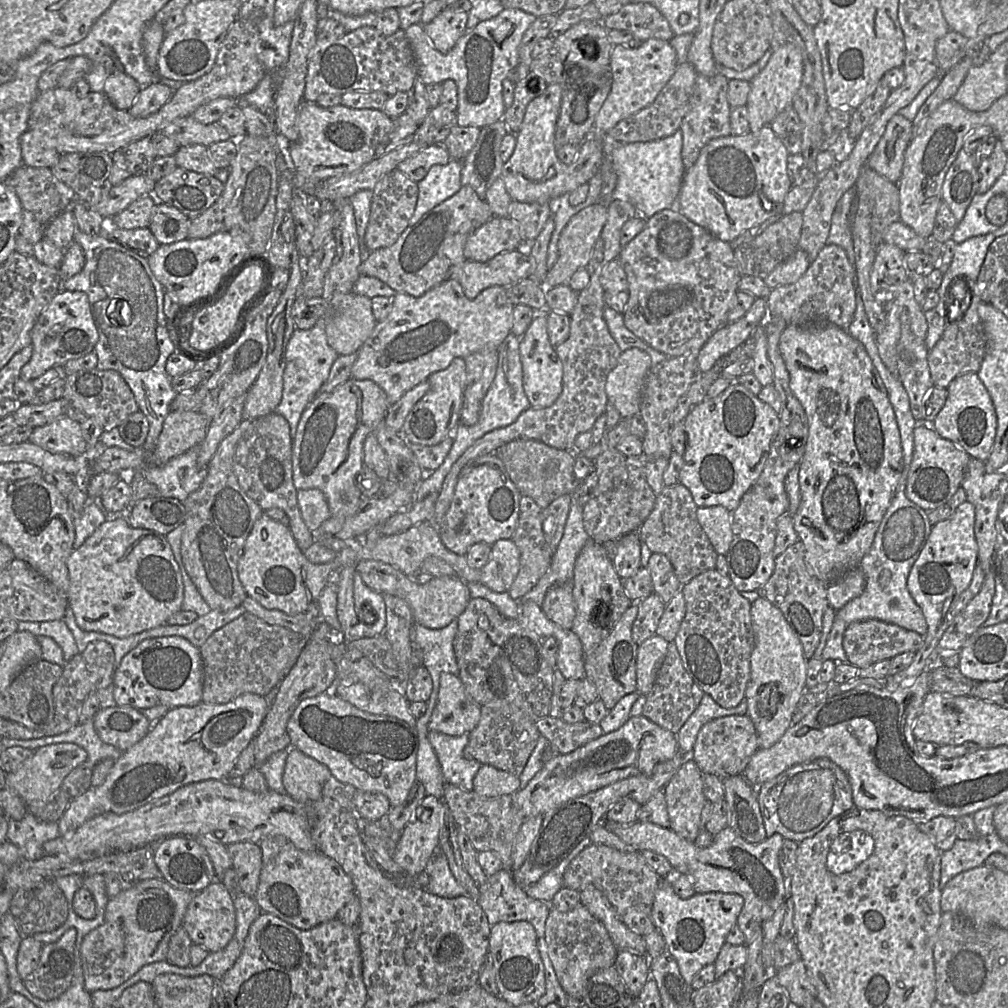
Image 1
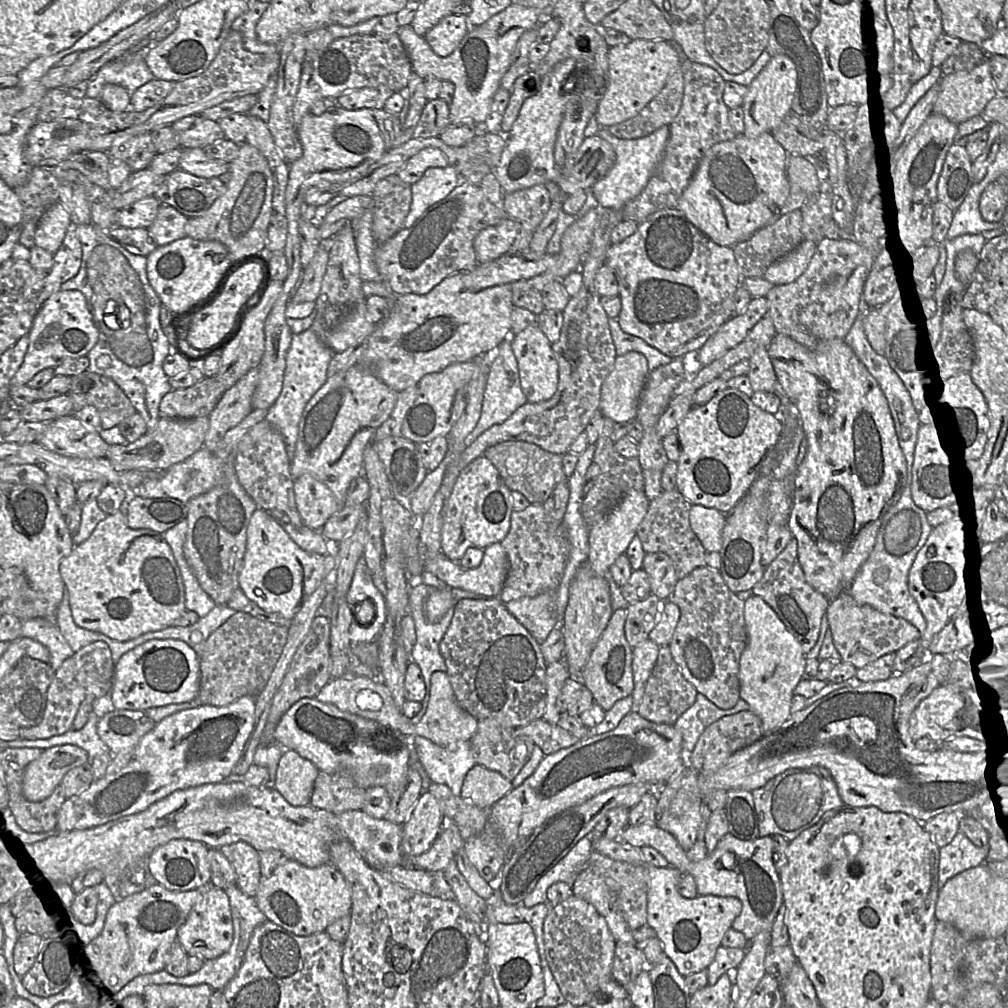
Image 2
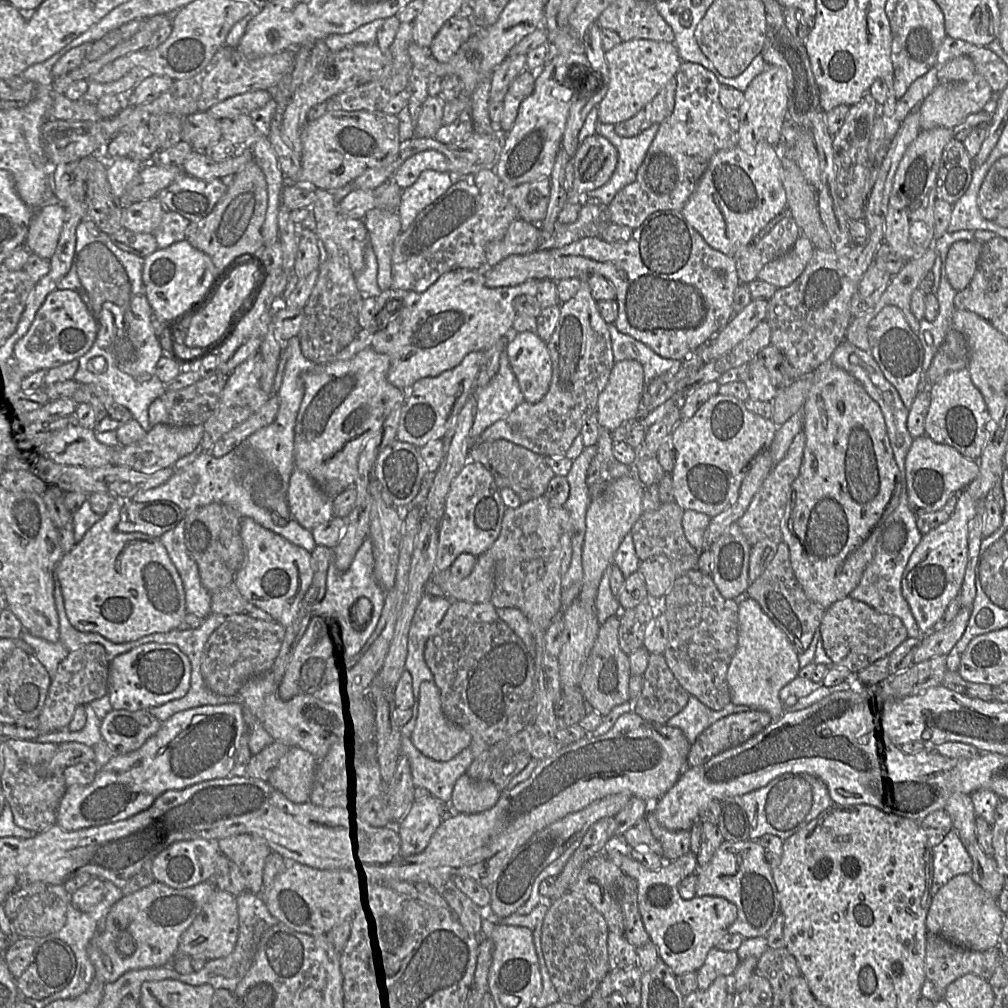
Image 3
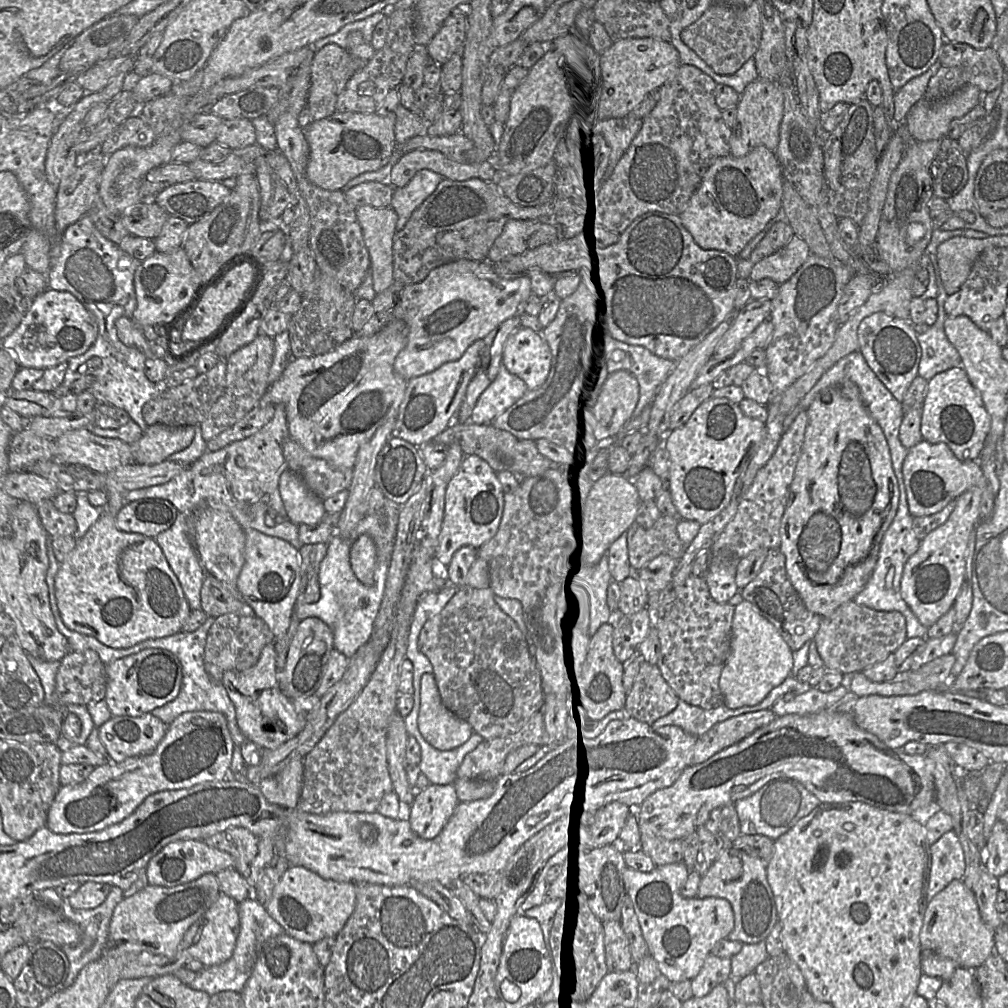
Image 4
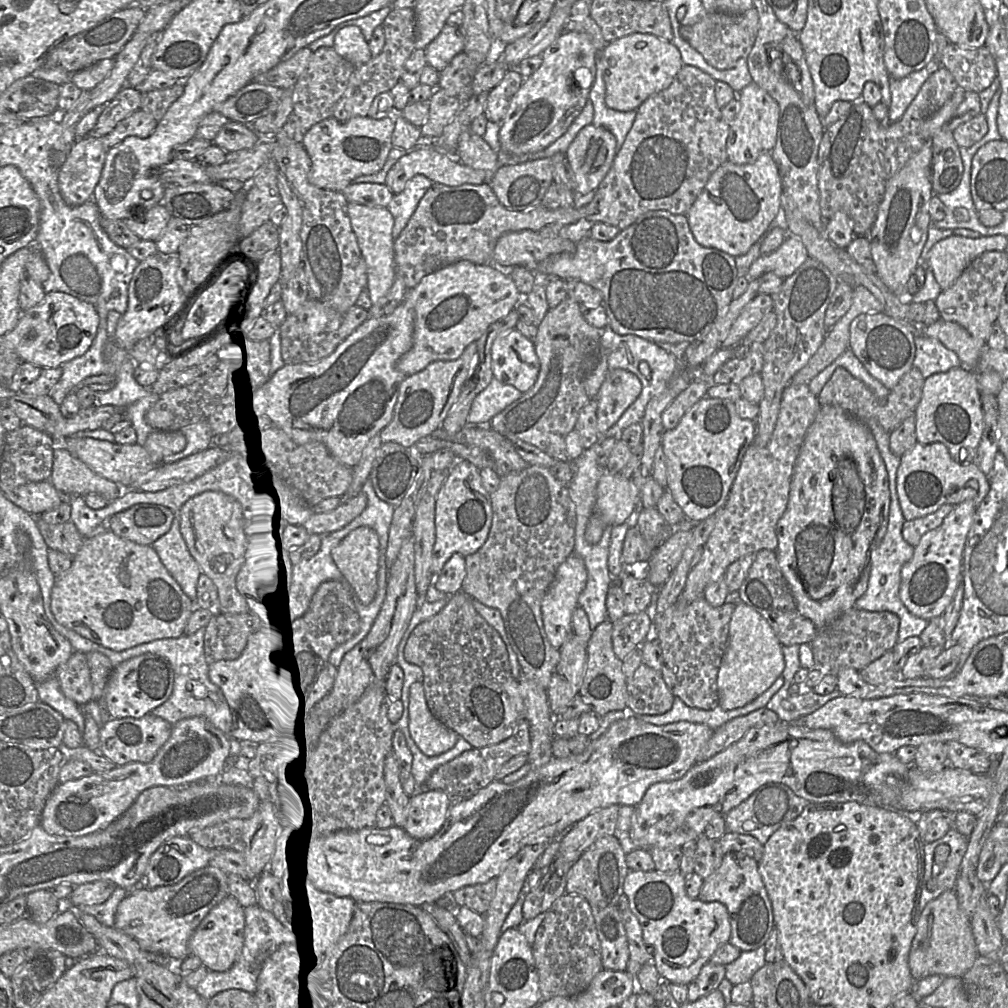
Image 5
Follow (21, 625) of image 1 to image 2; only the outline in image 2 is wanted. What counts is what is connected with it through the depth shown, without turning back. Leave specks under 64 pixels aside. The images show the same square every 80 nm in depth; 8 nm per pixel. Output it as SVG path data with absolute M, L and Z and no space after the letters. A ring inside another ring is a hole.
M44 618L24 620L21 637L36 640L47 647L50 652L48 663L55 671L75 653L61 634L56 621Z

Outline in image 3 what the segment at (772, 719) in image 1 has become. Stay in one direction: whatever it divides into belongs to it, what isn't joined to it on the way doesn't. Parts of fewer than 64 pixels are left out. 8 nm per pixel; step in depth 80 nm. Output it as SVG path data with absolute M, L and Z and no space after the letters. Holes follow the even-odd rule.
M754 599L739 603L739 639L736 653L727 671L731 703L746 705L769 713L774 719L785 713L780 690L795 679L801 669L799 654L786 634L779 629Z

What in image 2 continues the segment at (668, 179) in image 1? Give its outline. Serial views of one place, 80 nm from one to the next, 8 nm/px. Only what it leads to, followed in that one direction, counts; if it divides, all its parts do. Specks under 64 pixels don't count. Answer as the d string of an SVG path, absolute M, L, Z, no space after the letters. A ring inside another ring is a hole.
M662 126L643 138L621 139L613 136L608 128L599 129L598 135L613 147L616 154L609 173L590 188L601 207L620 211L628 201L641 193L662 160L669 134L669 126Z

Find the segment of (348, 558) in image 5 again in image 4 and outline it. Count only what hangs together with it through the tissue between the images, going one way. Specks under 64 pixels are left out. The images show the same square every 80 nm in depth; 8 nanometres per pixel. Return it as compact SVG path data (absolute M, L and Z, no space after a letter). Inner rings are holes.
M362 534L351 542L350 565L364 585L371 585L374 581L374 569L376 563L376 545L367 534Z

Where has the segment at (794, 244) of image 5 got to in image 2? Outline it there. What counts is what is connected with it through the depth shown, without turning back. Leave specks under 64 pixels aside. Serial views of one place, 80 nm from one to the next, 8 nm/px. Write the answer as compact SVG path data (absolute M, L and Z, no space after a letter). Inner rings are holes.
M802 240L797 248L771 264L763 278L774 286L794 282L807 269L816 248L814 242Z

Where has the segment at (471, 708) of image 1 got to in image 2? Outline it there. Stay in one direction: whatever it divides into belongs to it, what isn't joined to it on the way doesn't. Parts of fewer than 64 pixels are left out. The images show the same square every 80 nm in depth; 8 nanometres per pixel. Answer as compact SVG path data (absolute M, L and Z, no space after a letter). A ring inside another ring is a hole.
M433 672L430 678L430 694L426 712L415 725L415 732L433 743L448 747L460 741L470 741L477 730L478 720L461 708L456 700L446 672Z

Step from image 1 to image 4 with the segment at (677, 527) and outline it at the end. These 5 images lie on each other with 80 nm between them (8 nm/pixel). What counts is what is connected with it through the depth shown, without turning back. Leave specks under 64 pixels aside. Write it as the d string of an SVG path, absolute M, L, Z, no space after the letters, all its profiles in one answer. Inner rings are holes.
M661 515L650 528L636 521L627 530L629 563L639 570L658 555L667 554L679 561L686 551L677 526L681 518Z

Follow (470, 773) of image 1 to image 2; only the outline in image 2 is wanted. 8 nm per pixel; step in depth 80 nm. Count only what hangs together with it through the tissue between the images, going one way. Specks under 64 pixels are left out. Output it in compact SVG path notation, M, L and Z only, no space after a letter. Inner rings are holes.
M416 736L414 744L418 760L431 782L444 784L453 794L460 795L467 772L476 765L470 741L442 747L422 736Z

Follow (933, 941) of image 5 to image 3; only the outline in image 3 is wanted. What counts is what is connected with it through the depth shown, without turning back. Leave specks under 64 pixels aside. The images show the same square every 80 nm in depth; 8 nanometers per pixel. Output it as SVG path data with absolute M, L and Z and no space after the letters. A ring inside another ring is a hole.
M970 874L953 877L933 896L926 917L927 933L936 934L948 942L973 951L985 951L996 947L999 942L1005 913L997 904L997 899L989 897L972 879Z

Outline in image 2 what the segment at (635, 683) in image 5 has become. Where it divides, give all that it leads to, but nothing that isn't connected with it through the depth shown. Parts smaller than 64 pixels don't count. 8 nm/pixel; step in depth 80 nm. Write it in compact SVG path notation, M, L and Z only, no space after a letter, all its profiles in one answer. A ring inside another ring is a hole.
M669 645L661 646L656 664L645 684L644 695L636 712L643 718L658 723L674 725L677 719L695 702L698 691L682 675Z

